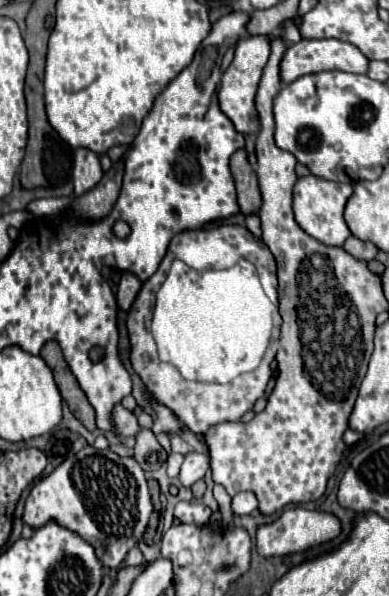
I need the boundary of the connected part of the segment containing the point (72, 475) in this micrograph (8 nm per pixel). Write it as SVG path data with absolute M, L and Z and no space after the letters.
M94 446L66 458L52 474L38 480L24 504L24 522L28 526L44 526L48 518L56 518L56 522L92 542L100 560L110 568L118 566L128 550L138 544L150 514L152 502L140 464L134 458L122 458Z

